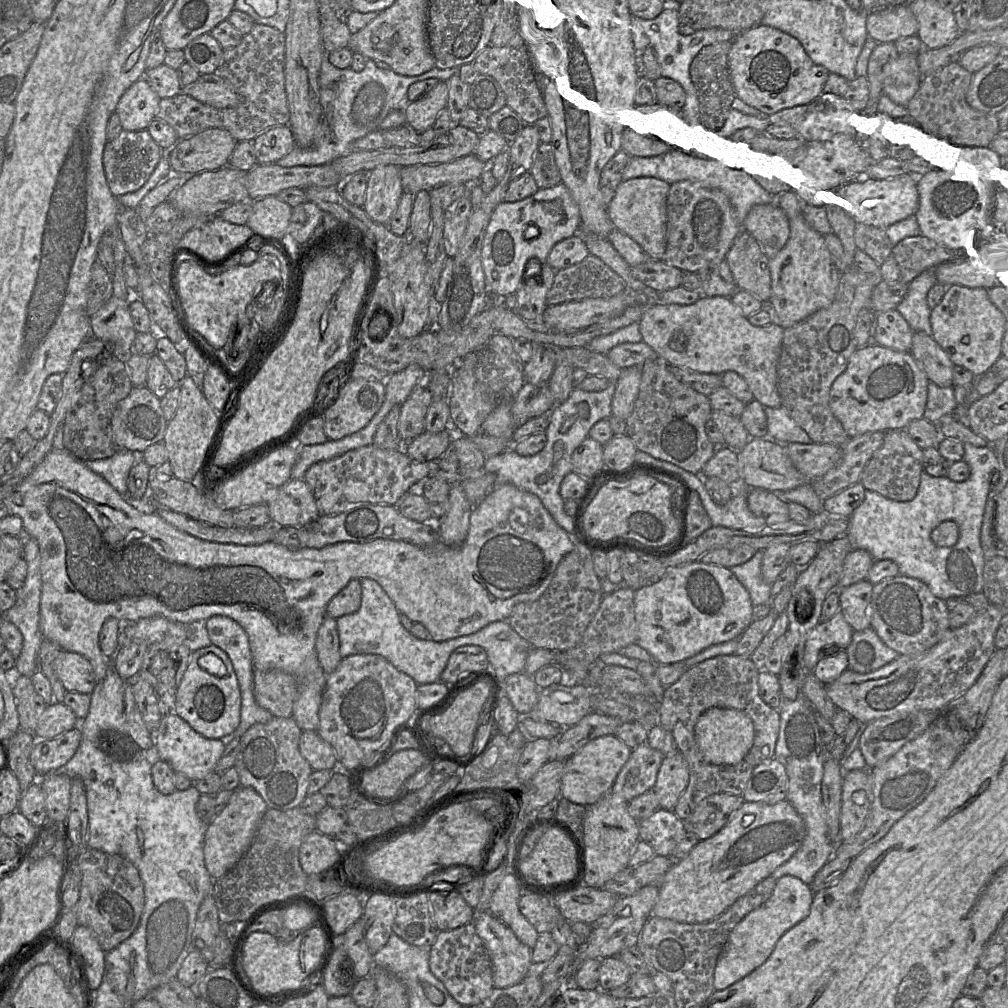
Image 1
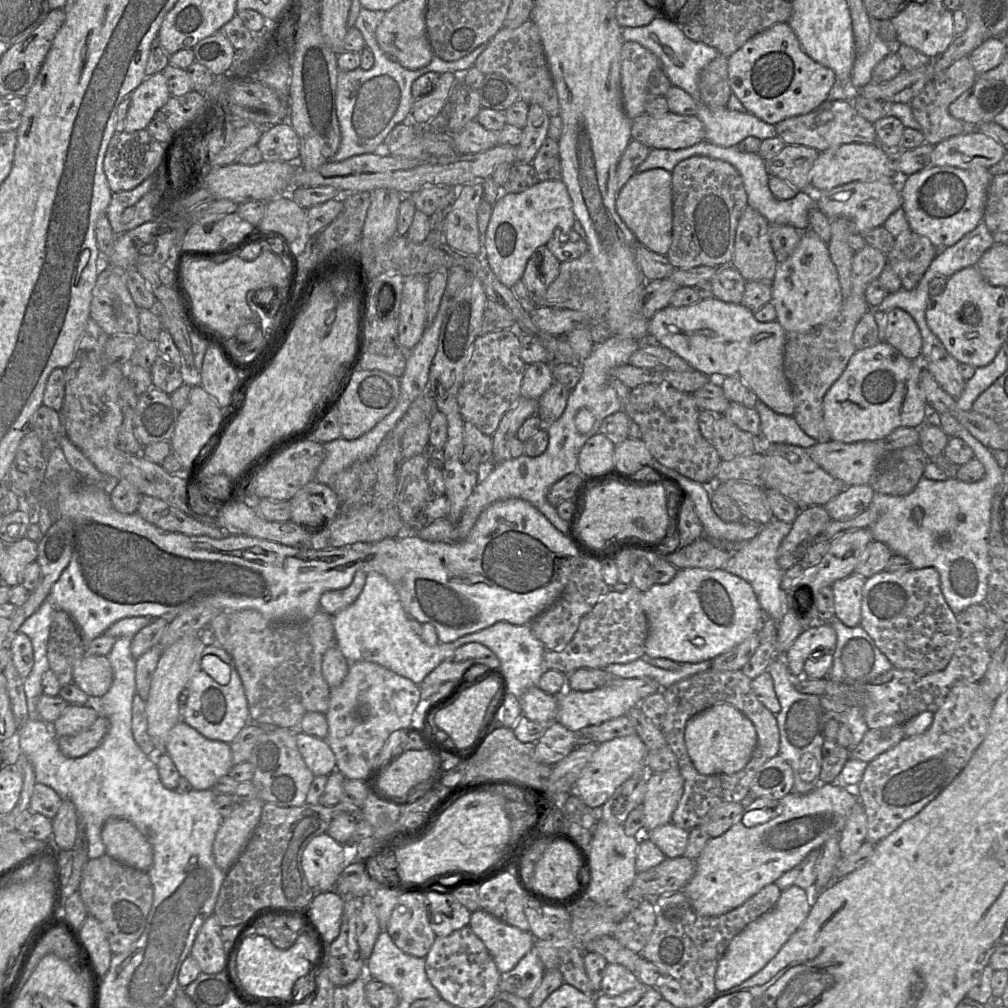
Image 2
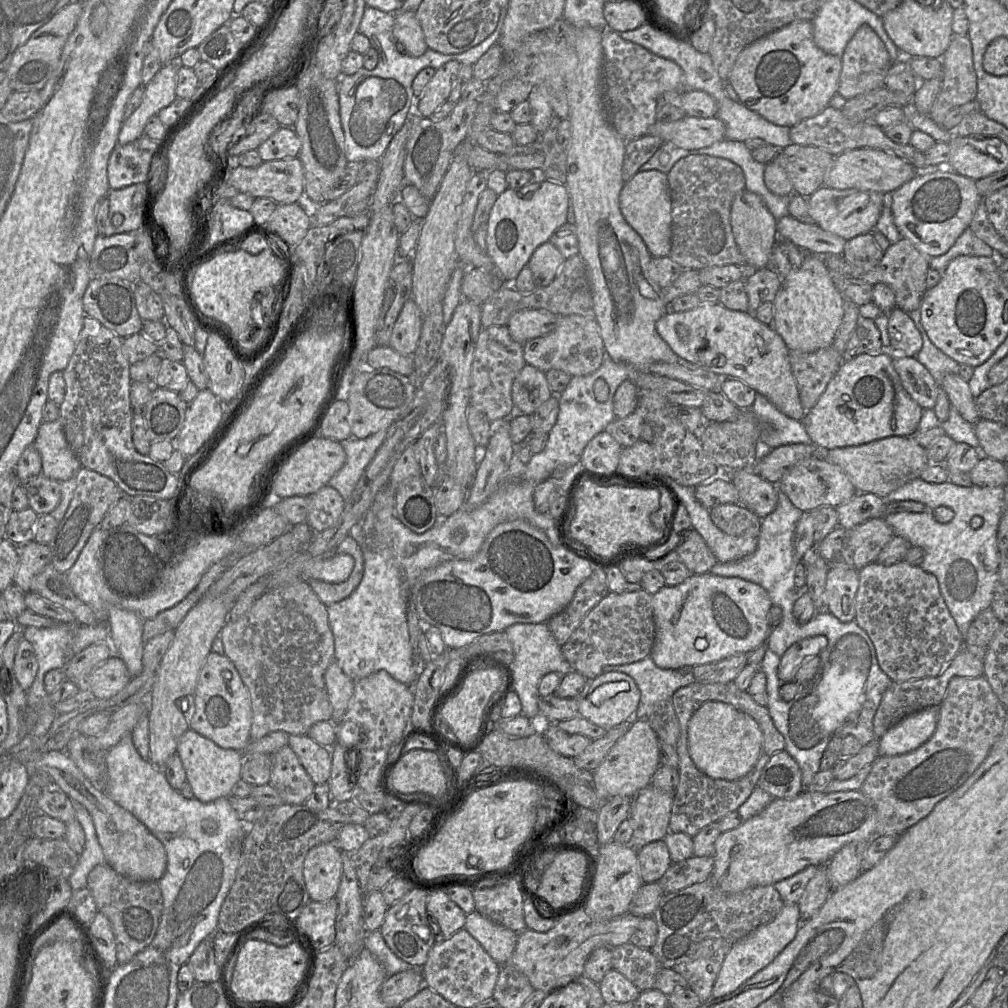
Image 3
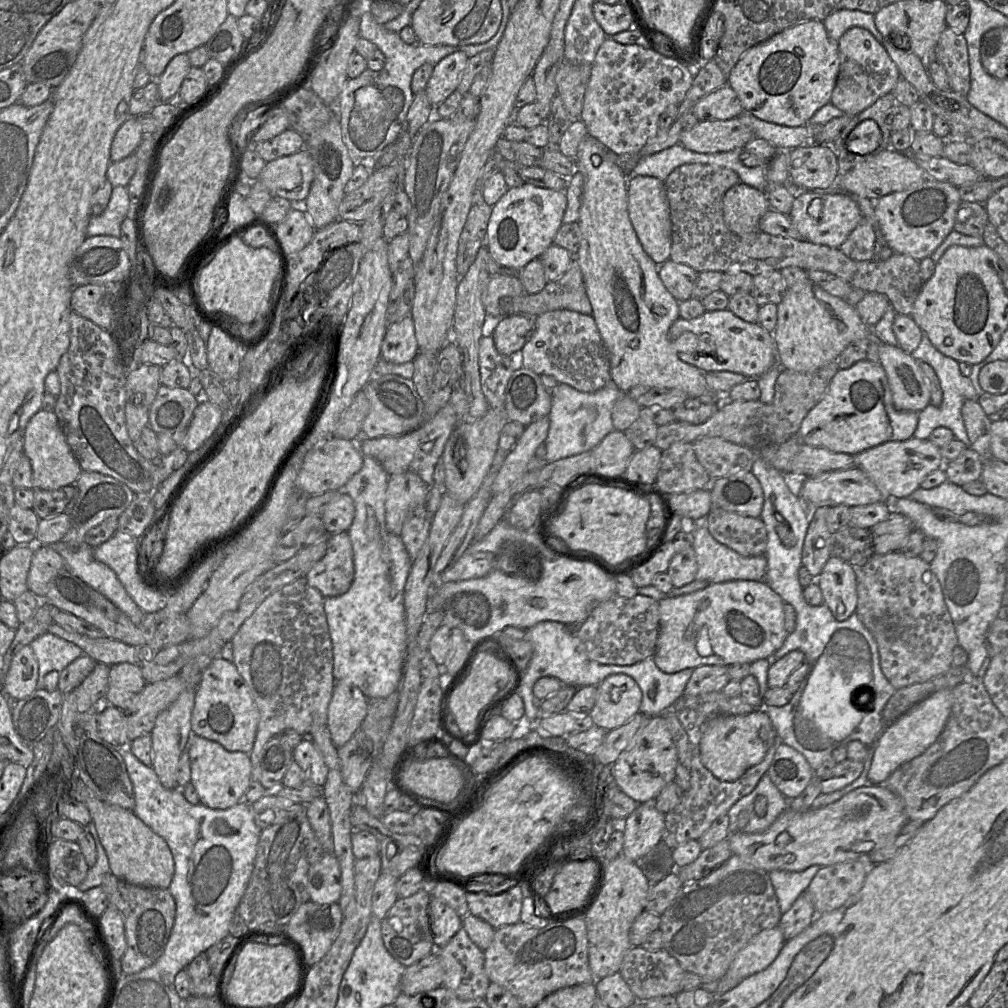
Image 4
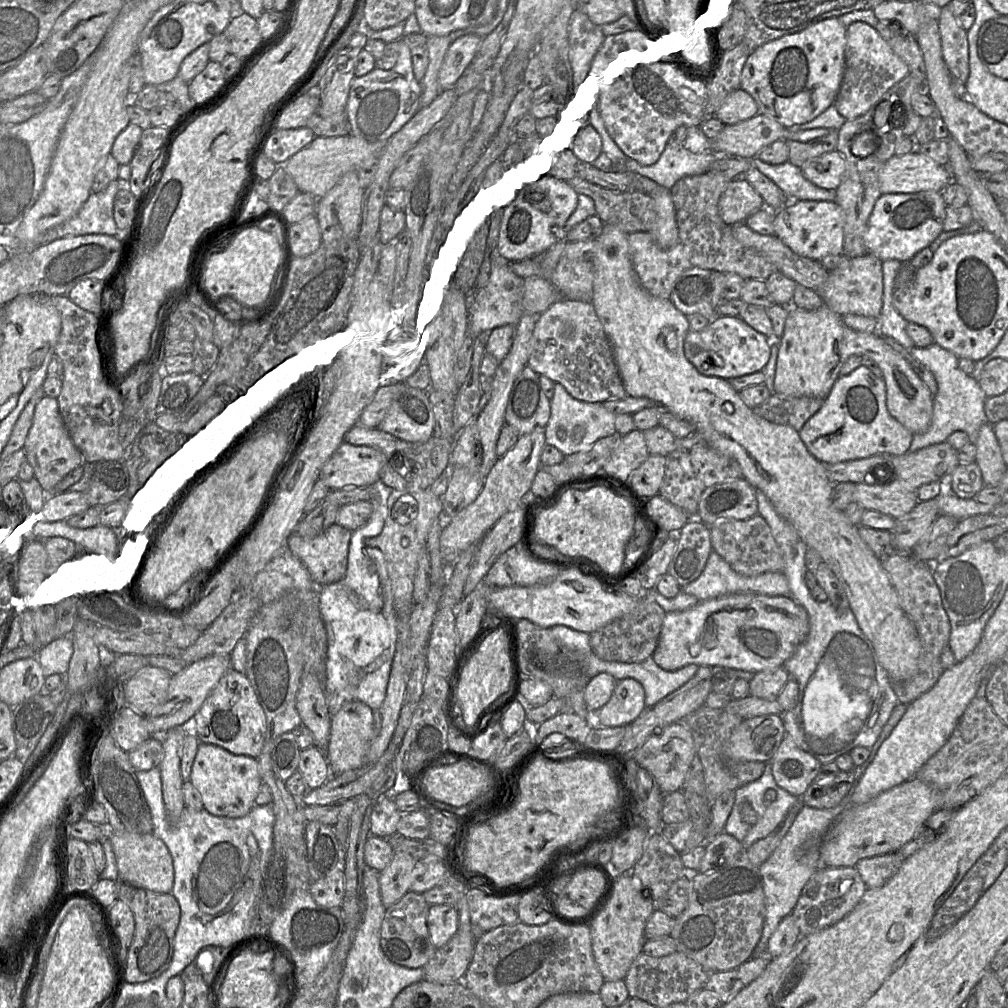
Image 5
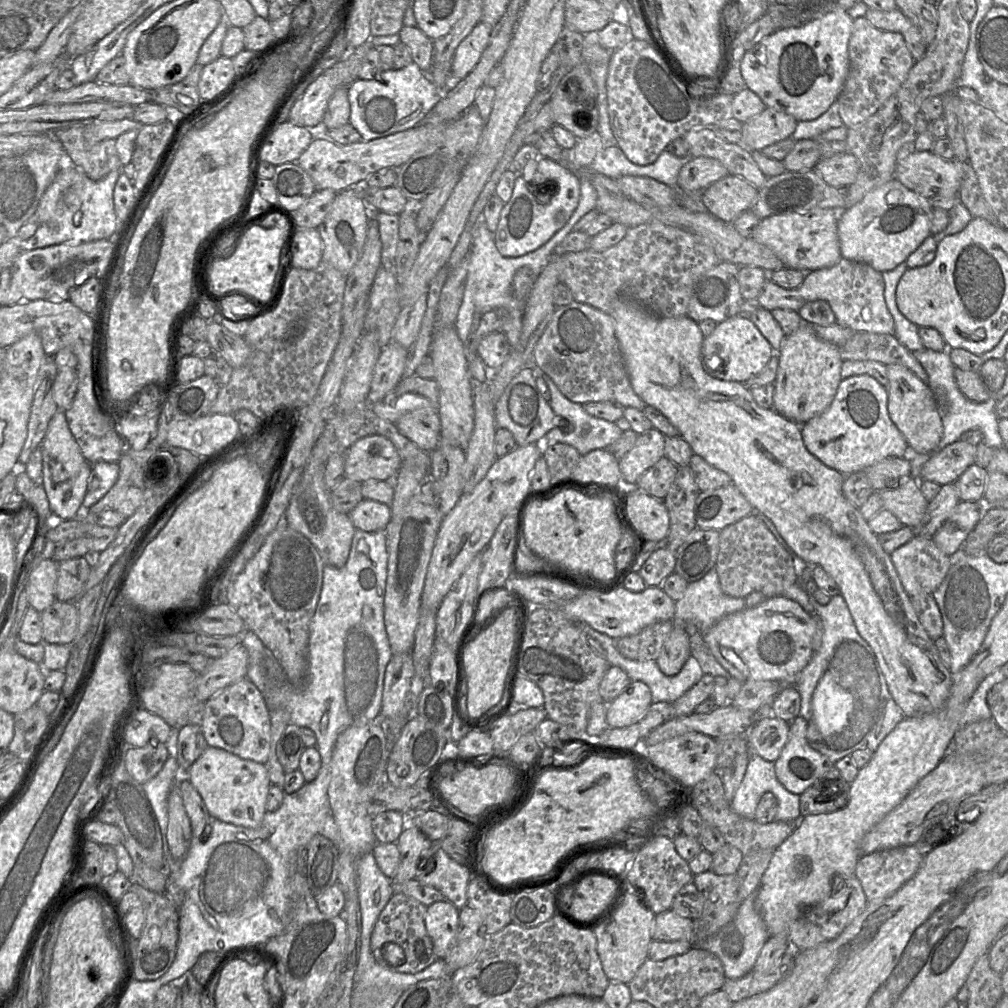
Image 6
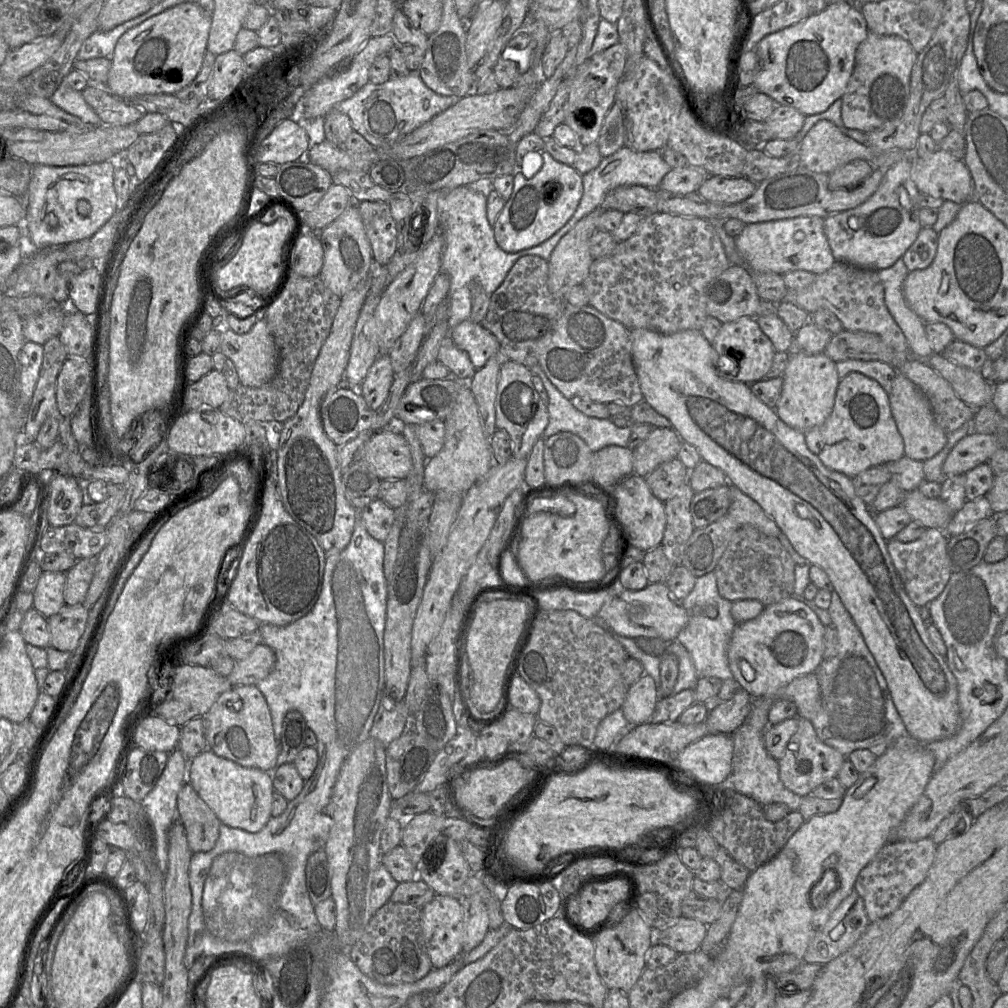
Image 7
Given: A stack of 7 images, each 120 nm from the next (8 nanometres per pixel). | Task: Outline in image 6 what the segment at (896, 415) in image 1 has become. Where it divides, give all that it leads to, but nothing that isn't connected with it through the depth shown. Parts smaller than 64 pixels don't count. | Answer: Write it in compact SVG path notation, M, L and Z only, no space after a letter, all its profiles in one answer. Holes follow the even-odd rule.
M865 374L842 379L831 405L823 413L801 425L801 435L810 454L845 476L864 471L884 459L906 457L909 454L905 437L890 419L887 389L875 378Z

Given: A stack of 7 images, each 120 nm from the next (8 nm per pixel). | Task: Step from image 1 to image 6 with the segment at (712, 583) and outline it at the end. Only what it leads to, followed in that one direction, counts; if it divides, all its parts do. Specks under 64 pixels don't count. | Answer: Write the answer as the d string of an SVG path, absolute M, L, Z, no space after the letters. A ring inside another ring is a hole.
M782 595L765 599L753 608L744 608L718 620L711 628L702 633L702 638L717 661L731 677L741 683L754 680L773 680L783 685L794 685L794 680L809 663L813 650L815 633L814 617L807 613L797 602ZM675 625L666 639L656 663L663 674L674 676L680 672L690 655L689 636L683 625Z

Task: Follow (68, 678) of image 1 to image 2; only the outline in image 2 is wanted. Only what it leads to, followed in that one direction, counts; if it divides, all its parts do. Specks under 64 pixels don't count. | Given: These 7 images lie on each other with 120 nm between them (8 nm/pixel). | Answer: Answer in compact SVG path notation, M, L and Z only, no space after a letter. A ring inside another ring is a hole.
M84 654L74 665L73 682L90 697L101 697L111 687L113 669L108 656Z

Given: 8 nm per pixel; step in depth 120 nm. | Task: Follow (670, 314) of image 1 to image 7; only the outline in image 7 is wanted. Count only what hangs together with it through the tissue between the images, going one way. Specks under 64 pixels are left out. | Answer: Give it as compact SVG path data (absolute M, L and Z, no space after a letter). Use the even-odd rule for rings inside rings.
M741 317L736 321L723 323L711 345L717 355L721 355L719 375L729 381L745 384L764 379L771 368L776 352L771 341L759 328L756 319L752 317Z

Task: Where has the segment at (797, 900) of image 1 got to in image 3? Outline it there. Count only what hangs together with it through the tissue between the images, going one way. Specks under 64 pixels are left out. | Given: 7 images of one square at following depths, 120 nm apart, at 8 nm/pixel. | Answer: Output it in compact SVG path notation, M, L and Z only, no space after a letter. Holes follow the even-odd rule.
M797 903L783 905L778 915L770 922L759 926L737 941L727 953L715 983L711 999L719 998L737 990L746 980L769 965L775 957L795 938L801 924Z

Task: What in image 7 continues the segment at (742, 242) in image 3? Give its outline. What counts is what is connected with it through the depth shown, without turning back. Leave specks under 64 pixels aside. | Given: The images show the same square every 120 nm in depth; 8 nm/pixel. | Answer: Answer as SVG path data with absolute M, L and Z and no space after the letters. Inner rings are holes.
M709 176L697 193L709 202L735 204L748 199L756 190L756 184L745 177Z

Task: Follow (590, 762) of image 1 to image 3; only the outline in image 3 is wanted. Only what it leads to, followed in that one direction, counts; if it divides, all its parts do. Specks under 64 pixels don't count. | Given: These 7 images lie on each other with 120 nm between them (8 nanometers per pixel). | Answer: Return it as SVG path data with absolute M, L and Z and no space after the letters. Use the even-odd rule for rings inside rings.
M638 719L617 740L600 766L593 771L597 791L604 798L634 797L641 789L650 785L659 765L659 738L647 719Z

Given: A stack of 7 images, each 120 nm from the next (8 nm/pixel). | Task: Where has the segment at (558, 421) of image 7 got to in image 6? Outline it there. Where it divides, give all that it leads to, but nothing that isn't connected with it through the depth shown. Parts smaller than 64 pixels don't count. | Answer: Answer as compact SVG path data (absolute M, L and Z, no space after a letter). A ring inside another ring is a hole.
M531 362L527 367L531 367L535 376L542 377L546 382L551 394L549 404L555 416L559 419L559 423L561 419L566 420L566 430L555 426L543 438L542 446L565 443L573 446L582 456L596 449L605 449L621 437L623 431L616 423L591 416L581 404L570 401L562 394L551 377L544 373L534 362Z

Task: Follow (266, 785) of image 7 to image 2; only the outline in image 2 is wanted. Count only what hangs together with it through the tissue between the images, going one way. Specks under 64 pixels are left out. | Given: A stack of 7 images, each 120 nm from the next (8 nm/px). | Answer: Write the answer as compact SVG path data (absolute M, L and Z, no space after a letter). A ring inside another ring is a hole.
M183 720L170 730L166 740L165 753L174 762L180 776L187 779L195 790L211 789L221 777L228 775L233 767L228 743L207 739Z

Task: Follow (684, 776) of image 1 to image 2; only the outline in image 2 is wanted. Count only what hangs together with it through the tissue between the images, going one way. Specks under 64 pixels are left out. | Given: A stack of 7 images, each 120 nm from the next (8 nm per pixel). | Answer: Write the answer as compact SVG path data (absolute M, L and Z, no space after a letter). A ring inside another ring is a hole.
M679 768L650 773L642 802L644 827L647 832L671 822L684 791L684 780Z

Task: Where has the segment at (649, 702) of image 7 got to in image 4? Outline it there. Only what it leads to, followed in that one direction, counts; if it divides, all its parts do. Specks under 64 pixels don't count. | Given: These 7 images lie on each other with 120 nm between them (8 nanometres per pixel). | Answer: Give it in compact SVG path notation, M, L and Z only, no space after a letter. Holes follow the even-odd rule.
M612 674L597 685L595 705L589 716L595 726L610 731L638 713L641 700L641 689L632 677Z

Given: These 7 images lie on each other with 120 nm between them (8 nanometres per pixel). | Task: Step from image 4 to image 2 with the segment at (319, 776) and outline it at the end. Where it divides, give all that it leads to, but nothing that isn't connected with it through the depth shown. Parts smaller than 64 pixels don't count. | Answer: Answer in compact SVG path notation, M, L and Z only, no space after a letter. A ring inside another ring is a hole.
M295 730L298 750L314 776L329 775L335 771L336 758L325 739Z

